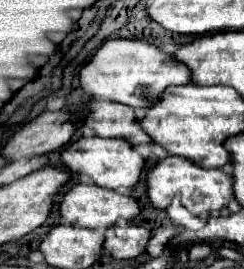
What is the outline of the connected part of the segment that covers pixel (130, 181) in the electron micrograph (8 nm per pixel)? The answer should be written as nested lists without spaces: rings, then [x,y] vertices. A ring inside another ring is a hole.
[[[81,137],[61,149],[61,163],[67,171],[75,175],[87,175],[95,185],[105,189],[131,189],[145,167],[145,159],[131,149],[131,145],[123,139],[103,139],[103,137]]]

